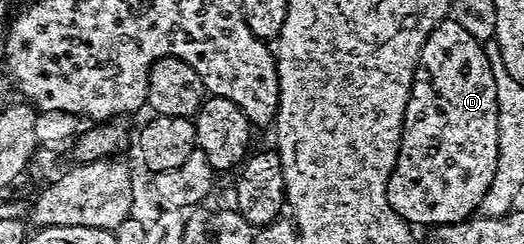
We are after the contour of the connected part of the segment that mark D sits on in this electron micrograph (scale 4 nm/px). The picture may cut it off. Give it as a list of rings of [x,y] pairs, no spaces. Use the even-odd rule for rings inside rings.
[[[450,18],[429,34],[415,67],[409,102],[405,106],[399,156],[389,178],[389,206],[412,226],[461,223],[480,211],[485,194],[497,174],[497,86],[489,66],[487,49],[465,26]]]

